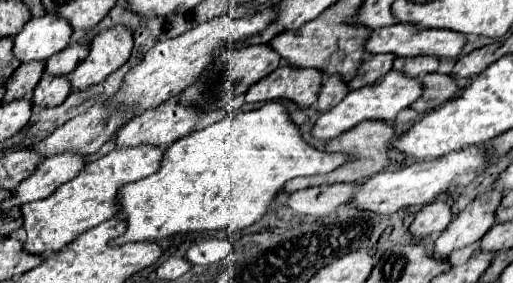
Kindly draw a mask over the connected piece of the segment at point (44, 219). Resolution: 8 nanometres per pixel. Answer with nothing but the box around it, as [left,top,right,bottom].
[20,149,164,255]

